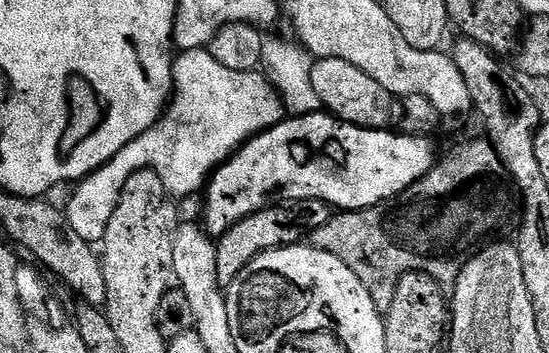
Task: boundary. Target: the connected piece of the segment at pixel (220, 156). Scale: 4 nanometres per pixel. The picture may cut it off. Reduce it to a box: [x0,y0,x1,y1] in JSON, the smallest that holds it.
[67,49,282,243]

